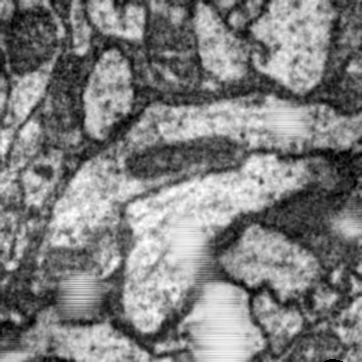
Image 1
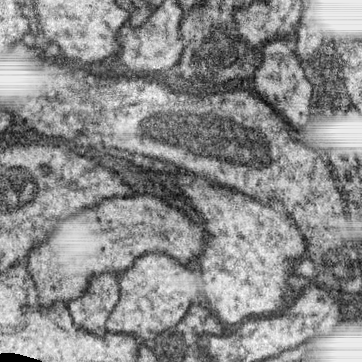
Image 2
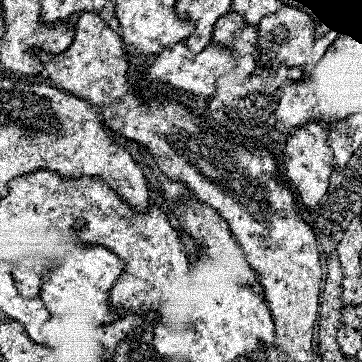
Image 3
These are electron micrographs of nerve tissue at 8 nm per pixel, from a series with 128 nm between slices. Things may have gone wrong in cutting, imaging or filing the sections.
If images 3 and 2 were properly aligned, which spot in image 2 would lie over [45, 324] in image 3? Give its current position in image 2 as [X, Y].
[113, 349]

